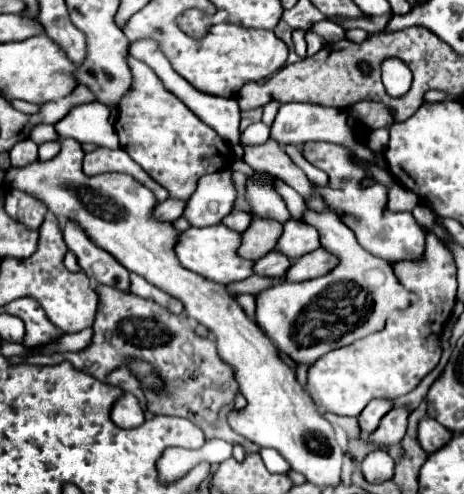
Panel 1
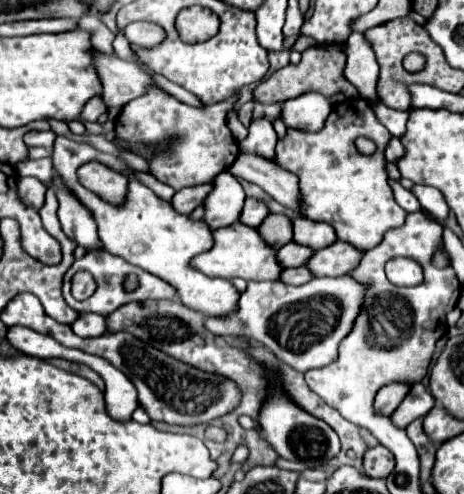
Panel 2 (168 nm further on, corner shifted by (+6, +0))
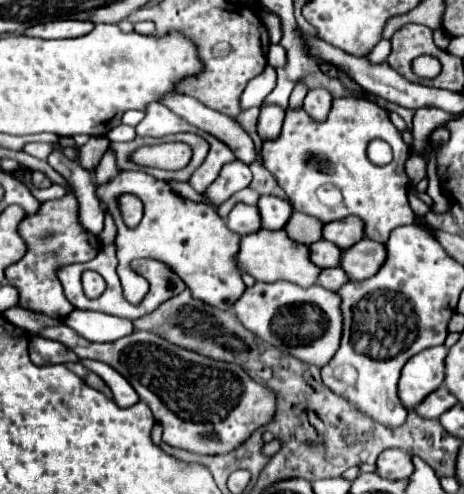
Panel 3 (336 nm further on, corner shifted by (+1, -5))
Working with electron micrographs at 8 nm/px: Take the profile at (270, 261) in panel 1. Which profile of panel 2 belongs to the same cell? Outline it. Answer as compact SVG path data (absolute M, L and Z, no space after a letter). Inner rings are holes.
M289 242L285 244L283 248L279 248L279 262L289 268L289 266L301 266L301 264L307 264L309 258L313 256L313 250L309 250L309 246L301 246L297 242Z

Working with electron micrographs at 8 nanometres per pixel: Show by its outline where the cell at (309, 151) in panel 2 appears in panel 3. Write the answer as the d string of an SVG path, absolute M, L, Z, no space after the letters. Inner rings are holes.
M340 97L332 101L332 111L326 121L316 123L312 121L302 109L298 111L286 111L284 127L278 139L262 143L262 159L266 169L276 177L278 185L286 191L294 211L306 213L310 217L320 219L322 223L330 223L336 219L344 219L348 215L356 215L364 221L364 237L372 241L386 243L392 229L400 225L414 223L416 215L408 205L408 187L410 179L404 173L404 161L410 155L410 147L402 141L400 131L392 125L388 119L388 113L378 107L376 103L360 97ZM370 139L382 139L386 141L394 151L394 161L378 167L372 165L366 157L366 145Z

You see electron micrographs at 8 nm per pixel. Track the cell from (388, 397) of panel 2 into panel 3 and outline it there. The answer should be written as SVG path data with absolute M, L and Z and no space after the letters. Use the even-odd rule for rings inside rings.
M430 347L404 365L398 381L398 397L406 409L416 407L426 395L440 387L444 379L446 347Z

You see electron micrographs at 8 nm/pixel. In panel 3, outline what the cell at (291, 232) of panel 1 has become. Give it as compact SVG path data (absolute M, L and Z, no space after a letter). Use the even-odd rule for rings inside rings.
M346 217L326 223L322 227L322 239L334 243L336 247L342 247L344 251L362 239L362 221L358 217Z

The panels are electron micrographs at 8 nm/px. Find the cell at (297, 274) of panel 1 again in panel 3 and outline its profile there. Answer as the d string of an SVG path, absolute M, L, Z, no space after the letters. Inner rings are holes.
M362 239L354 247L342 251L340 267L346 271L350 281L362 281L376 275L384 259L386 259L386 249L382 243Z

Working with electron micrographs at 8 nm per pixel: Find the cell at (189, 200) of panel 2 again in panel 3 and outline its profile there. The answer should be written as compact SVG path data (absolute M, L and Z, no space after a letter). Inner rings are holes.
M234 161L234 163L228 163L226 167L222 167L218 179L206 189L204 193L204 199L210 203L210 205L222 205L226 199L230 199L236 191L244 189L250 185L250 179L252 179L252 173L250 173L250 167L246 167L242 161Z

